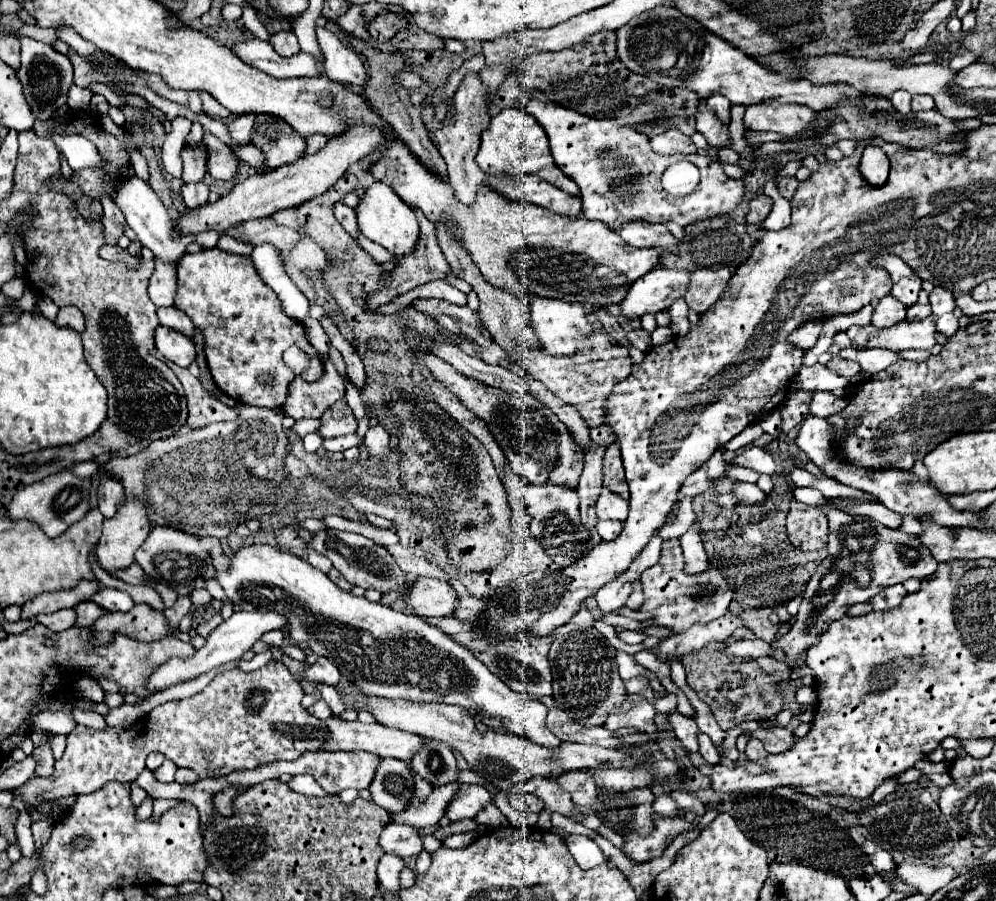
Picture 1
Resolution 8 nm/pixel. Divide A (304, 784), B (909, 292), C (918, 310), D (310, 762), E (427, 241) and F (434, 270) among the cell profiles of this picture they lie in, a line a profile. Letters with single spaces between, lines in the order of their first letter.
A
B
C
D
E F

